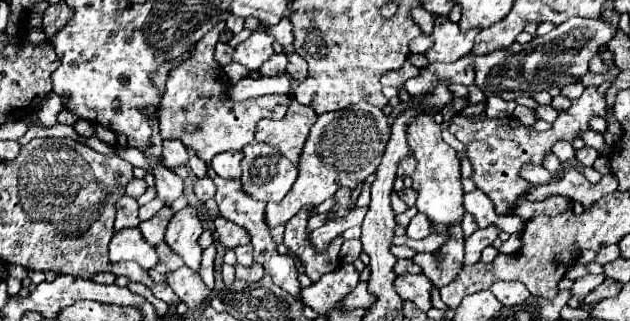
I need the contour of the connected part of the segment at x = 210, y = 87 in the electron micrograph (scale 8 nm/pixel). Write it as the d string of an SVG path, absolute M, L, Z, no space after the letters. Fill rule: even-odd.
M218 23L206 33L192 51L194 55L182 63L180 67L170 71L166 93L160 103L160 133L162 139L180 139L186 147L194 149L198 157L202 157L206 163L212 161L214 155L224 151L242 151L250 141L254 141L254 129L260 119L278 119L286 115L286 109L290 105L288 95L262 95L246 101L232 101L226 95L228 81L214 59L214 47L218 43L218 35L224 29L224 23ZM188 123L194 123L200 127L196 133L188 133L184 127Z

